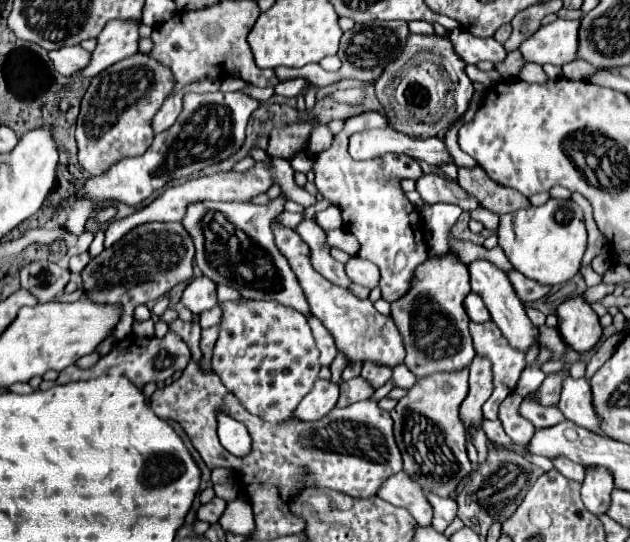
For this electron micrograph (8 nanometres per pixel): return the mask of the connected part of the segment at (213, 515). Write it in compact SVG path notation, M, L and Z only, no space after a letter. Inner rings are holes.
M214 498L214 500L210 500L208 504L202 504L196 510L196 520L204 520L204 522L214 524L214 522L218 522L220 514L224 512L224 508L226 508L226 502L222 498Z

